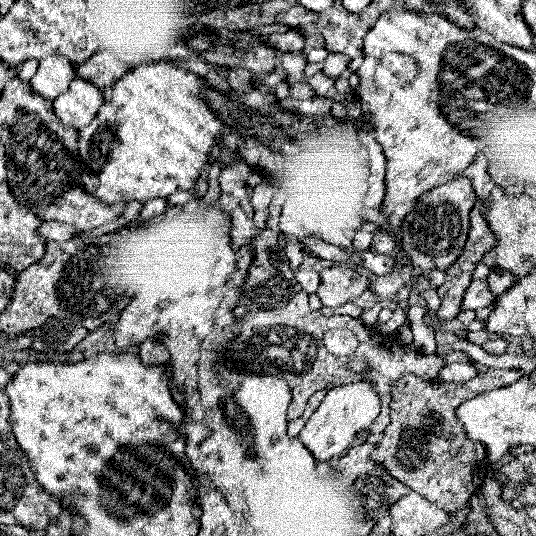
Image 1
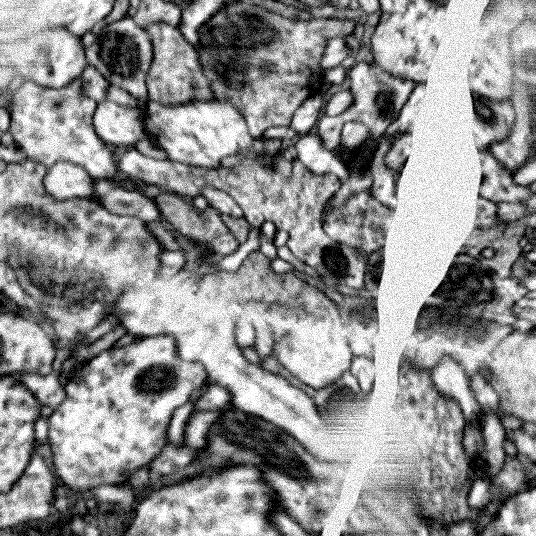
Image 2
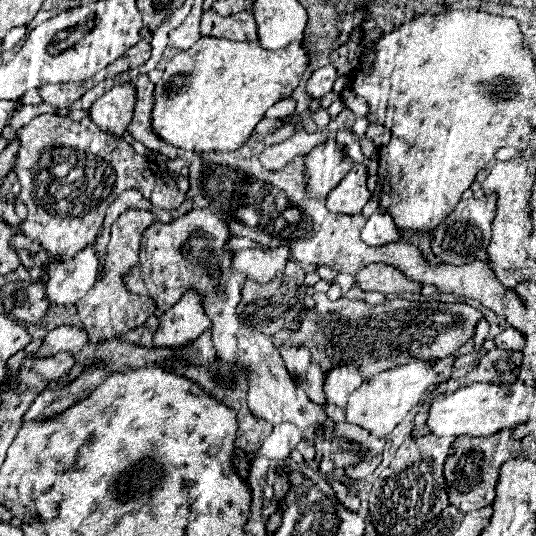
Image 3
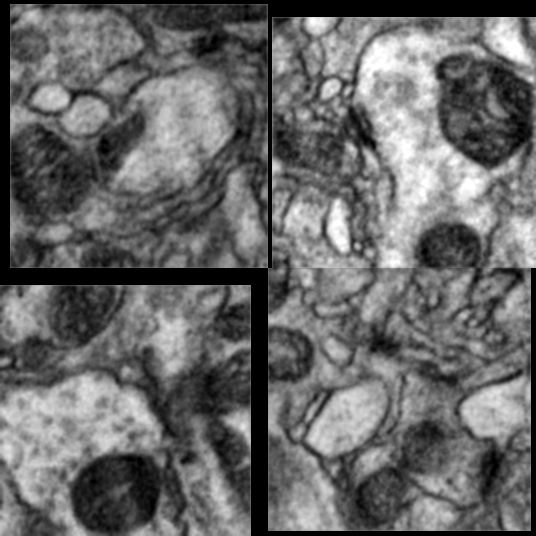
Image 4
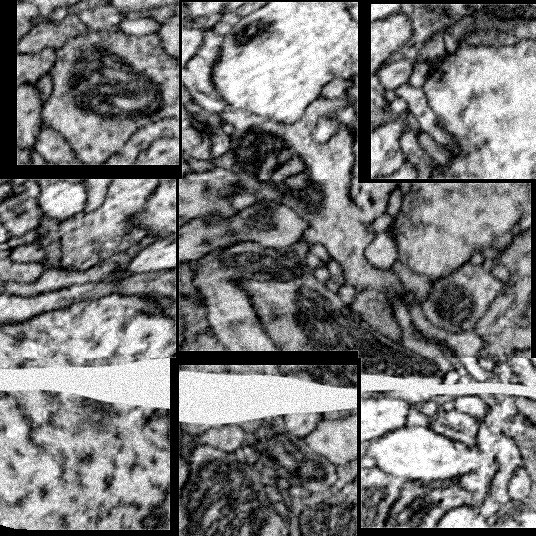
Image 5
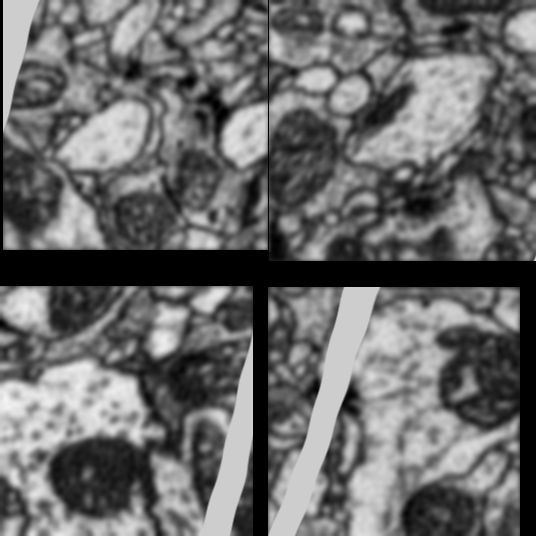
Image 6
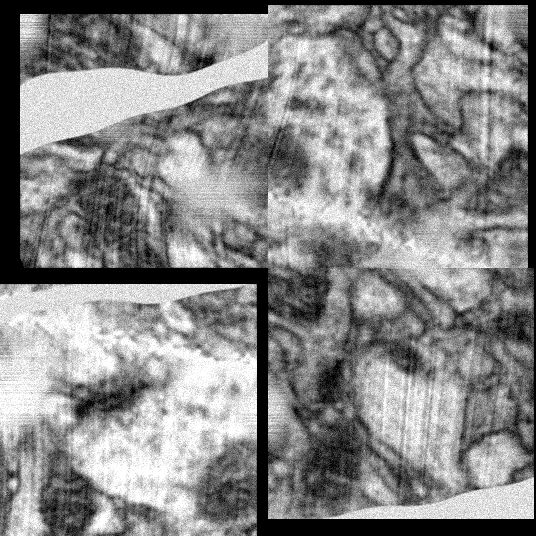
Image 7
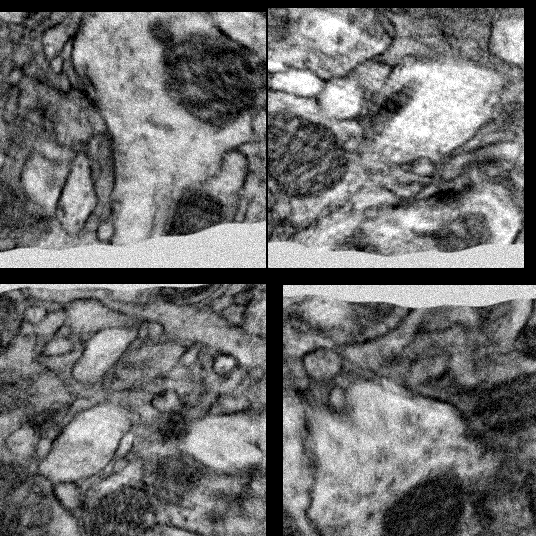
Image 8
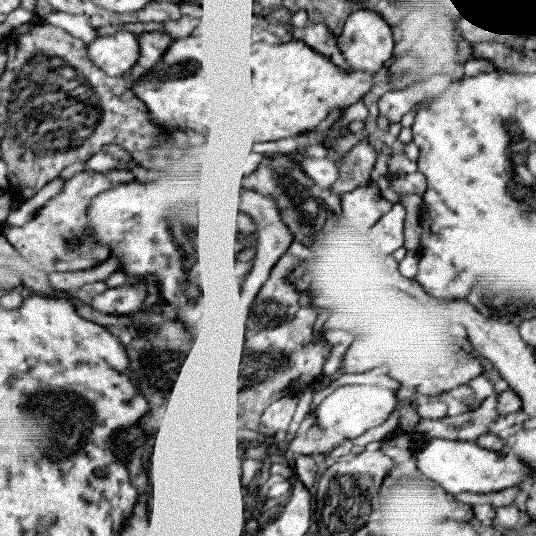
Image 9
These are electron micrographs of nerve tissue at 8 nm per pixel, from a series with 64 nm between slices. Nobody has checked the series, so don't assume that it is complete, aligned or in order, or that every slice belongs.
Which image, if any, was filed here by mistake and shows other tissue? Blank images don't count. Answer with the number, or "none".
2

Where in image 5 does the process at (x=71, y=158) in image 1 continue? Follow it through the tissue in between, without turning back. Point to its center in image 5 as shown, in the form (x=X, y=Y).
(x=102, y=85)

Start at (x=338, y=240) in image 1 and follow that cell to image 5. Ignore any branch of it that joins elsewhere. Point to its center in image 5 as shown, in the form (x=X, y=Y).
(x=366, y=201)

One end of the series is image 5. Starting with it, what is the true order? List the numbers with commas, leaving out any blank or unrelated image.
5, 3, 7, 9, 8, 6, 4, 1

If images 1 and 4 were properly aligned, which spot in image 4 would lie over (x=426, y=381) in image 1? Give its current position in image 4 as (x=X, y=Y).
(x=425, y=379)

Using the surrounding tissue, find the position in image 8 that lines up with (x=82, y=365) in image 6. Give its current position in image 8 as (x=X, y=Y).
(x=386, y=388)

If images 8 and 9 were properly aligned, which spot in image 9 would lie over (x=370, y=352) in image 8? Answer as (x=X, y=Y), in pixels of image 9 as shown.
(x=56, y=279)

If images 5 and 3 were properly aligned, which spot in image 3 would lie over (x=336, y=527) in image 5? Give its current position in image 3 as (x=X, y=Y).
(x=404, y=492)

